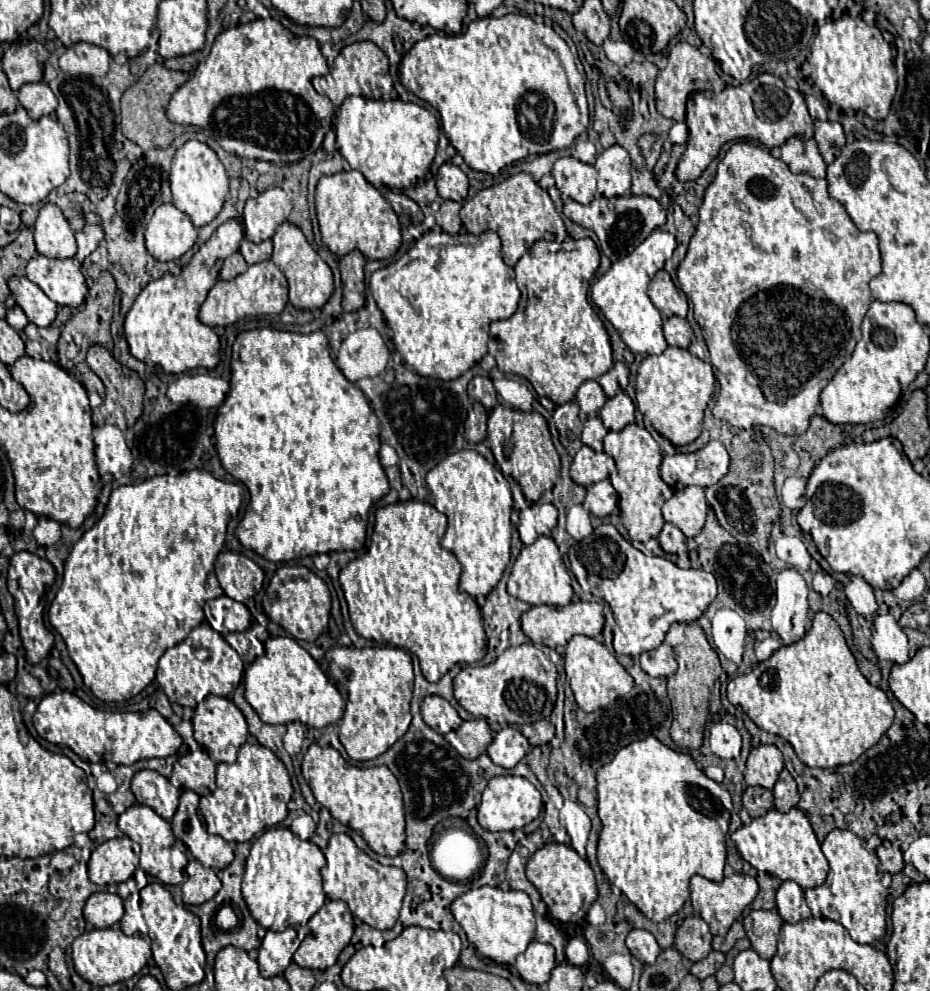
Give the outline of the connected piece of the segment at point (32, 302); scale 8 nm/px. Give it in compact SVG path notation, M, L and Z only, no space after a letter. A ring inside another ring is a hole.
M11 278L9 280L9 290L15 296L17 306L25 312L29 322L35 326L49 326L55 320L57 314L57 304L45 296L45 292L29 282L27 278Z

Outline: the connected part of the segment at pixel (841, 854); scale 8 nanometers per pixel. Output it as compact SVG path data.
M831 830L821 843L822 852L831 868L829 876L821 886L809 888L805 894L813 916L839 922L859 944L873 944L885 934L887 928L887 890L881 884L880 862L876 855L881 843L877 835L861 840L851 830Z

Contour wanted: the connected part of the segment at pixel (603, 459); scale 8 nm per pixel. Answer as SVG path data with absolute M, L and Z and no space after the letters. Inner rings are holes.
M581 446L571 464L571 478L581 486L591 486L599 480L605 480L615 470L615 460L611 456L597 454L589 446Z

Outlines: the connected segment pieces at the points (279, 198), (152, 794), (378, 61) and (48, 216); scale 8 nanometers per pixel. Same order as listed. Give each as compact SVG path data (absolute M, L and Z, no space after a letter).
M269 188L257 198L249 198L243 210L245 238L259 244L275 234L275 228L287 220L293 204L283 188Z
M139 770L131 780L131 792L137 802L153 808L161 818L171 820L177 810L179 788L155 770Z
M355 42L341 50L335 58L331 74L312 80L315 90L327 96L335 107L339 107L348 96L365 96L375 100L389 100L391 96L391 76L387 72L387 56L371 42Z
M45 204L35 220L37 252L47 258L73 258L77 242L67 218L55 204Z

